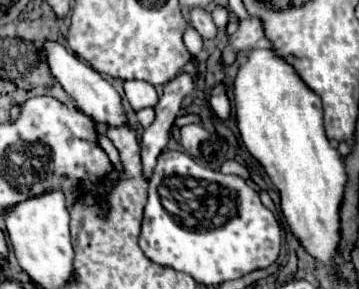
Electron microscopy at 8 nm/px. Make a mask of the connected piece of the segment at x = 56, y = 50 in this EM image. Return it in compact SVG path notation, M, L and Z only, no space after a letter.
M46 41L44 43L44 53L48 57L48 65L52 69L52 75L60 81L60 85L64 87L64 91L78 103L78 107L90 115L94 121L98 123L106 123L110 127L122 127L128 125L128 113L124 109L122 97L120 93L104 79L100 77L98 71L94 71L90 65L82 63L74 53L70 53L66 47L62 47L60 43L54 41Z

